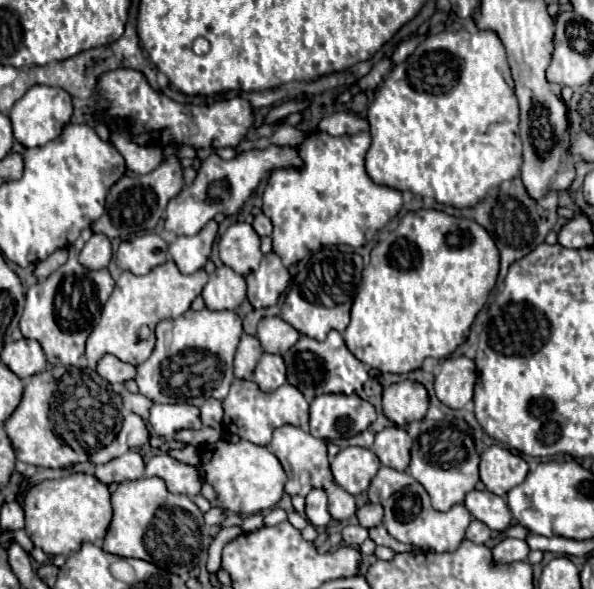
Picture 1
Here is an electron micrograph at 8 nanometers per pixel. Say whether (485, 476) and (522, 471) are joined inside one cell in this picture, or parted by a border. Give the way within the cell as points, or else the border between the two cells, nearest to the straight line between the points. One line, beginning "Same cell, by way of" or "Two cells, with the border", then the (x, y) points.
Same cell, by way of (500, 482)

